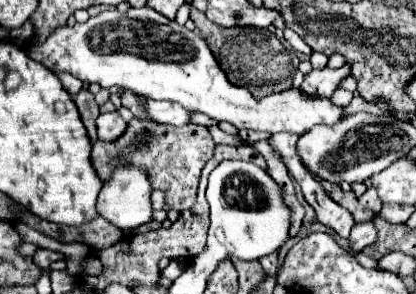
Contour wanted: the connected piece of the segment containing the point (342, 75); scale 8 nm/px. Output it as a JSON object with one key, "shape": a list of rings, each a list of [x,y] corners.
{"shape":[[[344,63],[340,69],[312,69],[304,83],[302,83],[302,91],[308,91],[308,95],[328,95],[332,97],[332,93],[338,89],[340,81],[346,79],[352,71],[352,63]]]}

